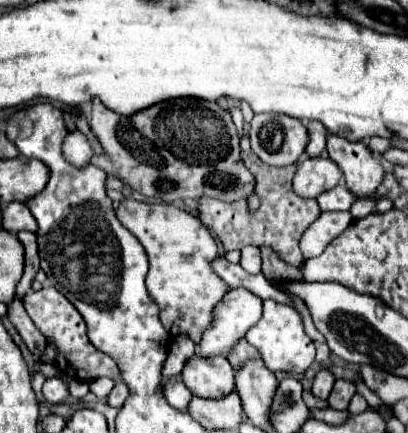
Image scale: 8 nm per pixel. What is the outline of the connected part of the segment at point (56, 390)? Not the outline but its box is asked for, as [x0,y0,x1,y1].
[42,377,70,405]

